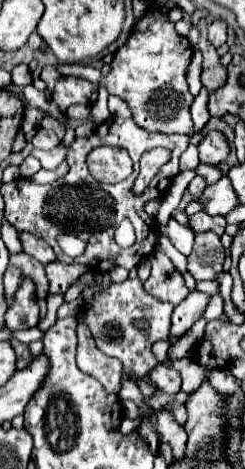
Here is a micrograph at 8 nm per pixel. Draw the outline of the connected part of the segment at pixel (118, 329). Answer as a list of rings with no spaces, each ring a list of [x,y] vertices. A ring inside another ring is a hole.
[[[139,277],[127,279],[123,283],[111,283],[103,293],[95,295],[93,303],[83,307],[83,321],[89,327],[95,345],[107,355],[121,361],[123,377],[125,379],[145,379],[153,367],[157,365],[155,355],[151,353],[151,345],[159,339],[169,337],[169,325],[171,325],[171,313],[173,305],[163,303],[143,289],[143,281]],[[137,321],[147,321],[149,327],[141,331],[137,327]],[[133,353],[135,353],[135,365],[133,365]],[[137,369],[137,371],[135,371]]]

